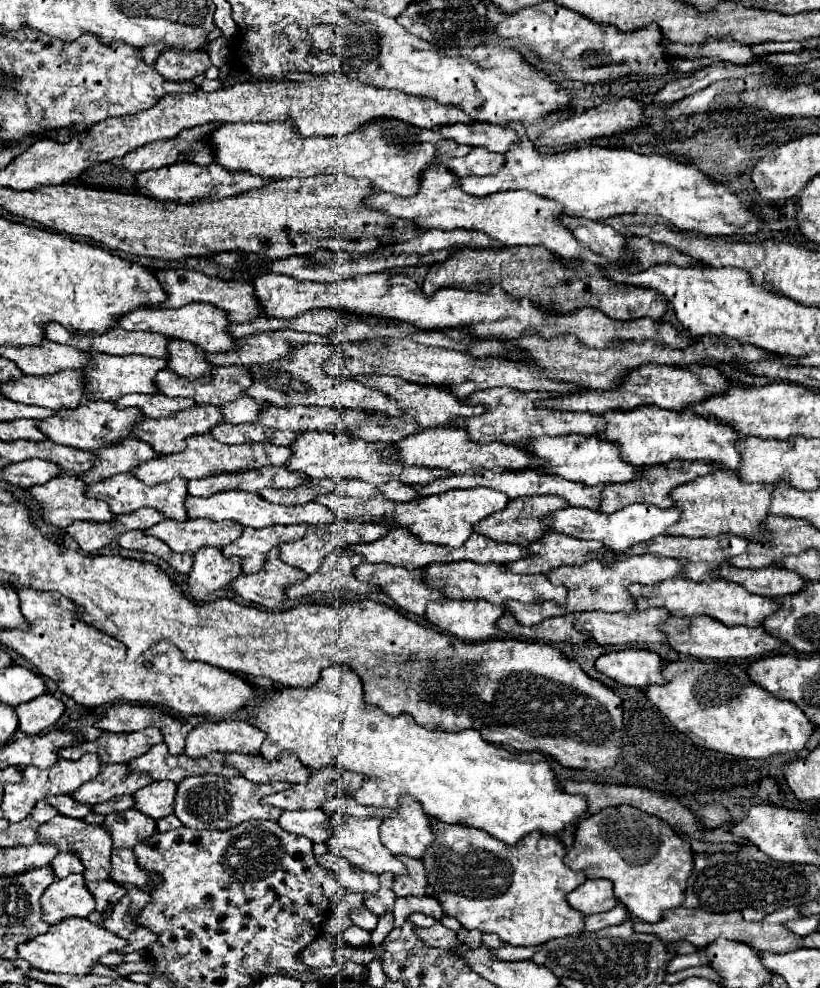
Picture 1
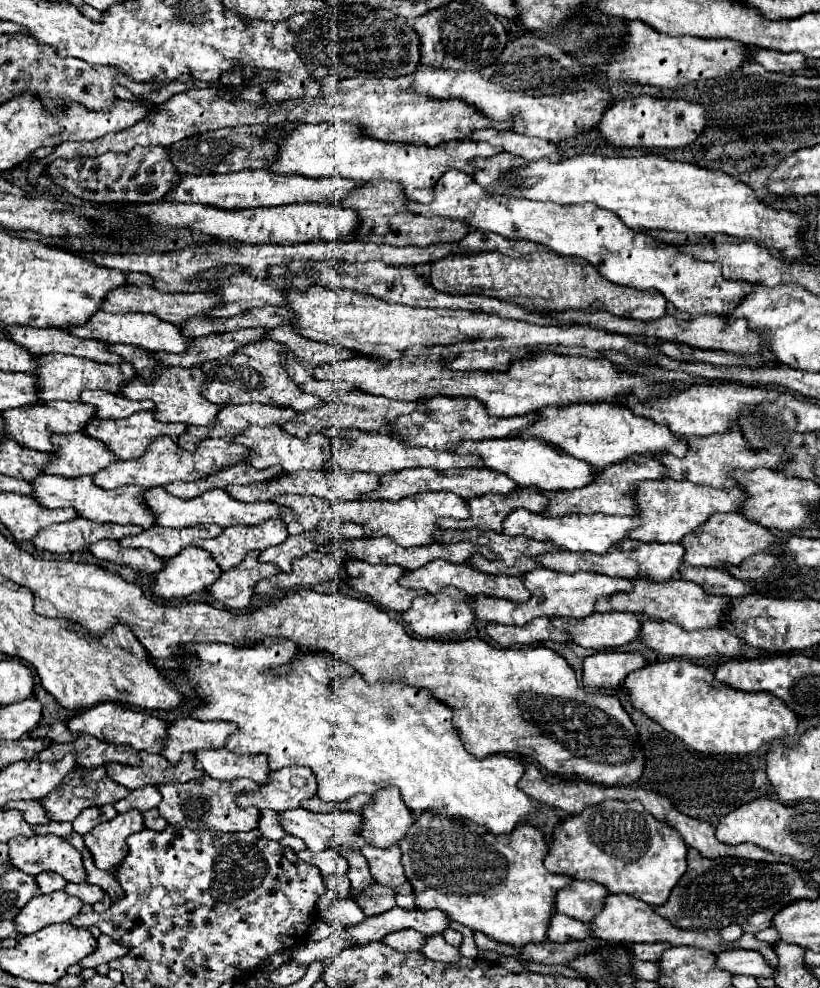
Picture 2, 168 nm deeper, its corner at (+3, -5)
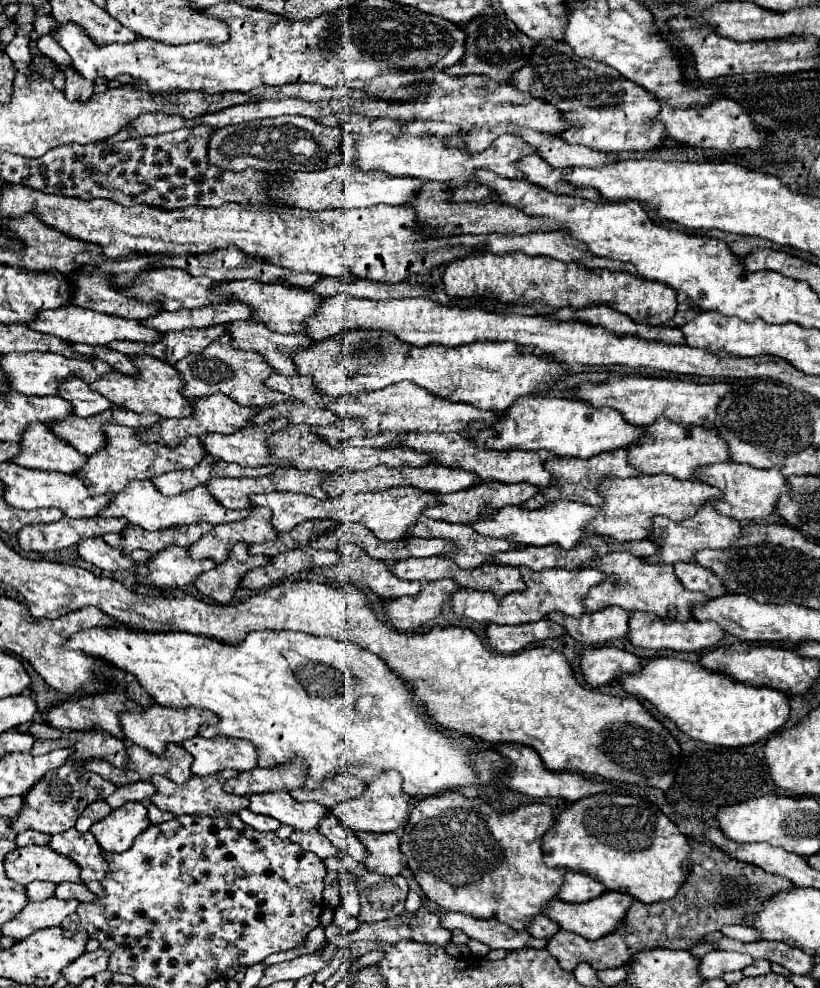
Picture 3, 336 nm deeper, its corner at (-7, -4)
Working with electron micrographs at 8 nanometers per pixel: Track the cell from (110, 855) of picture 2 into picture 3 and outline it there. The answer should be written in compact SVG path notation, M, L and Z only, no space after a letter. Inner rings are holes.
M143 803L123 805L123 809L115 809L103 821L97 821L91 827L97 843L107 853L123 853L131 849L133 839L149 827L147 809Z

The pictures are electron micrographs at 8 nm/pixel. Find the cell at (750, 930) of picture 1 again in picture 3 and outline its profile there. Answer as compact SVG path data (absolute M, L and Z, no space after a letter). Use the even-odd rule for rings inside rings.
M605 891L603 895L599 895L587 903L565 903L565 901L555 899L551 905L547 905L547 911L543 911L543 915L553 919L555 923L559 923L565 931L573 931L587 939L599 939L599 937L605 937L605 935L617 931L623 925L631 903L633 903L633 899L627 897L627 893Z

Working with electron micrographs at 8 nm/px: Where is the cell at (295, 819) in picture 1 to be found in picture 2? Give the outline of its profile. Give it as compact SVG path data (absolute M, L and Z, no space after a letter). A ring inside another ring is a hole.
M261 810L259 814L261 814L261 818L259 818L257 830L261 830L261 834L265 838L269 838L269 840L281 840L285 836L285 830L281 828L281 824L277 820L277 812Z

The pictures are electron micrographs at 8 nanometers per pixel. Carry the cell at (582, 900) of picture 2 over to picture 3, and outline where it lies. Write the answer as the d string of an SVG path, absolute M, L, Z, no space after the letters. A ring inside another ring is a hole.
M567 871L563 889L559 891L559 899L567 901L567 903L585 903L593 897L599 897L603 891L605 891L605 887L597 879L585 875L585 873Z

